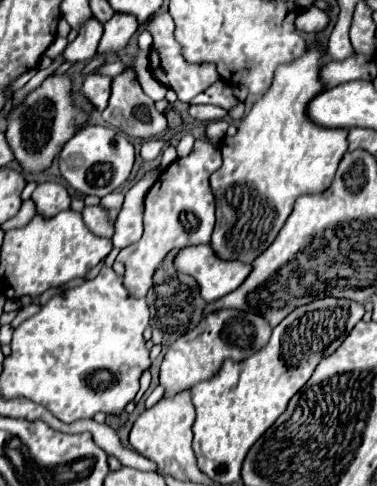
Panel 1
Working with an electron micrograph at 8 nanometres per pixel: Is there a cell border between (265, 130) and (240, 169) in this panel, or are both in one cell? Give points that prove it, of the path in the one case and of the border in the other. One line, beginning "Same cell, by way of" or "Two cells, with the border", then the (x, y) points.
Same cell, by way of (256, 151)

